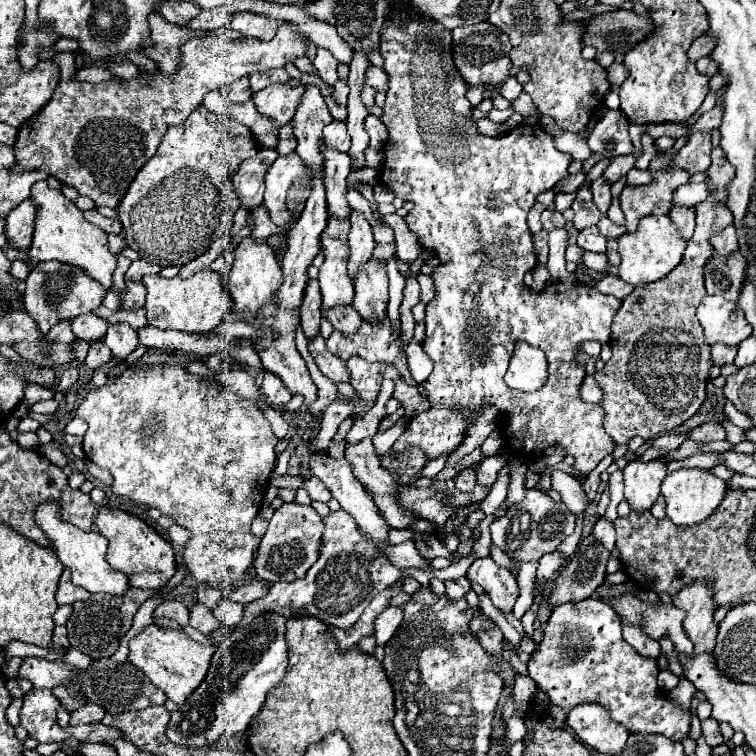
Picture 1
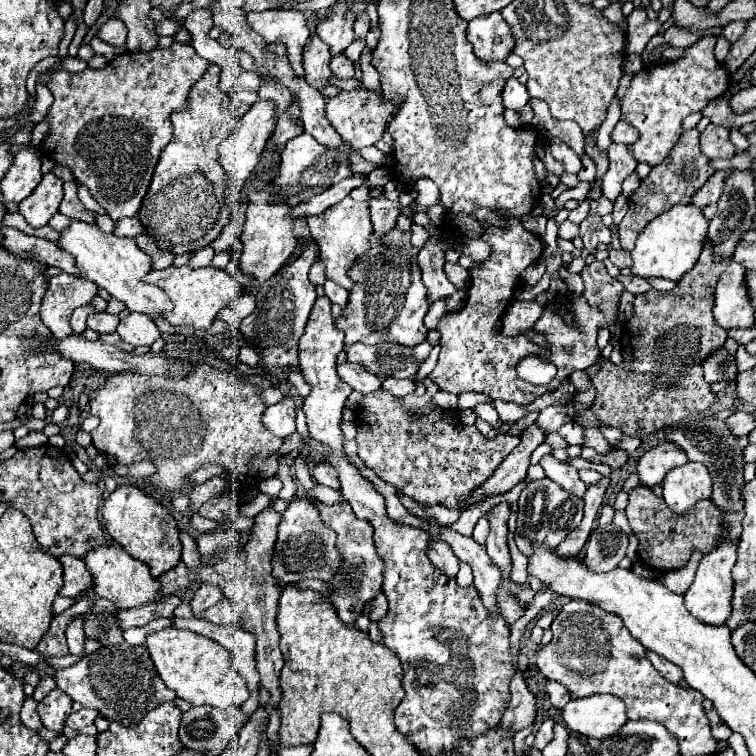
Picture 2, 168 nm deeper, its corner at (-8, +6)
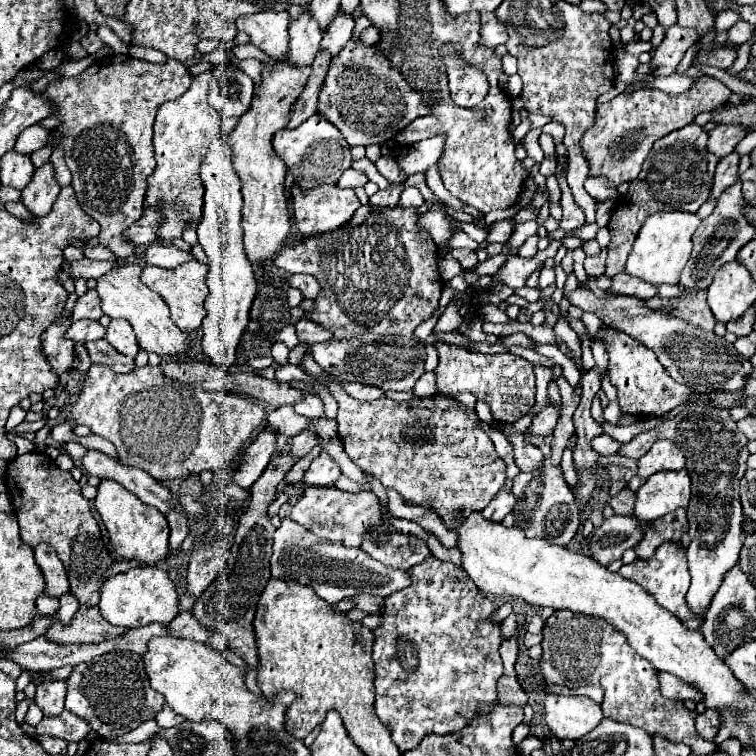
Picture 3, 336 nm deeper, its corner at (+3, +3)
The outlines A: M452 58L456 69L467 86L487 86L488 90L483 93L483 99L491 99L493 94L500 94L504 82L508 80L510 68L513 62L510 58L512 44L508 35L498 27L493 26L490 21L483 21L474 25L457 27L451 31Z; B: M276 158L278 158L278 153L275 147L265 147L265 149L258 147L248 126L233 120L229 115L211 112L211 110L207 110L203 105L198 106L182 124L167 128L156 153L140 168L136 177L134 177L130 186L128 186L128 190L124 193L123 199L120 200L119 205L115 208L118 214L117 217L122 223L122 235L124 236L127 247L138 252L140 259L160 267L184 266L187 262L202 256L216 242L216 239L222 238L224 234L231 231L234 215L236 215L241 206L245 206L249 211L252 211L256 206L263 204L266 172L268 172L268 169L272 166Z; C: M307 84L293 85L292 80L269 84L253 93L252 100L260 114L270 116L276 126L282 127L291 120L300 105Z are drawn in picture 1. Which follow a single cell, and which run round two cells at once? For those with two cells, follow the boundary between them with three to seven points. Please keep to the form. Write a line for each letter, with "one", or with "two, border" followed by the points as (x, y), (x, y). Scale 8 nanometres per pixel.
A: one
B: two, border (260, 148), (255, 154), (244, 159), (232, 175), (232, 190), (241, 205)
C: one

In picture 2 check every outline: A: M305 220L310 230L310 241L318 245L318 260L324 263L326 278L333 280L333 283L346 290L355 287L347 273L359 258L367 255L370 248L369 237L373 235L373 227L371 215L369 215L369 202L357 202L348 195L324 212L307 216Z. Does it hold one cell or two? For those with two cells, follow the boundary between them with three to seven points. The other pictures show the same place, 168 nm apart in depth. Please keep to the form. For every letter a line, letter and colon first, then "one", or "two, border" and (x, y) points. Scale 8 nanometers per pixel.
A: one

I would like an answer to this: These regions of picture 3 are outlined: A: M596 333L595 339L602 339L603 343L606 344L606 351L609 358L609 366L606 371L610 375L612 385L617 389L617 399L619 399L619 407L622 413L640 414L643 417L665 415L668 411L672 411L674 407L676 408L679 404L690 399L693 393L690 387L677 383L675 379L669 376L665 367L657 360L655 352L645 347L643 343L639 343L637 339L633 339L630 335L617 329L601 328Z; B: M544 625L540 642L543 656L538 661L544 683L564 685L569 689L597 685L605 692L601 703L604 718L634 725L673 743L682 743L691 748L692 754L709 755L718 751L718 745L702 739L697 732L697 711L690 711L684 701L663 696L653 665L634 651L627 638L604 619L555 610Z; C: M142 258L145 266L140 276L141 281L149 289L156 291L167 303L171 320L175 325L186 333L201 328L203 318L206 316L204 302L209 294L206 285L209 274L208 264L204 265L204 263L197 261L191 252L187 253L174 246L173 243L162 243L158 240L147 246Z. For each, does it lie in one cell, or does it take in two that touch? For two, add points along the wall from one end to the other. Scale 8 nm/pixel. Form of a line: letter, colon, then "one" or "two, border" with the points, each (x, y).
A: one
B: one
C: two, border (193, 258), (191, 257), (174, 268), (145, 265)

